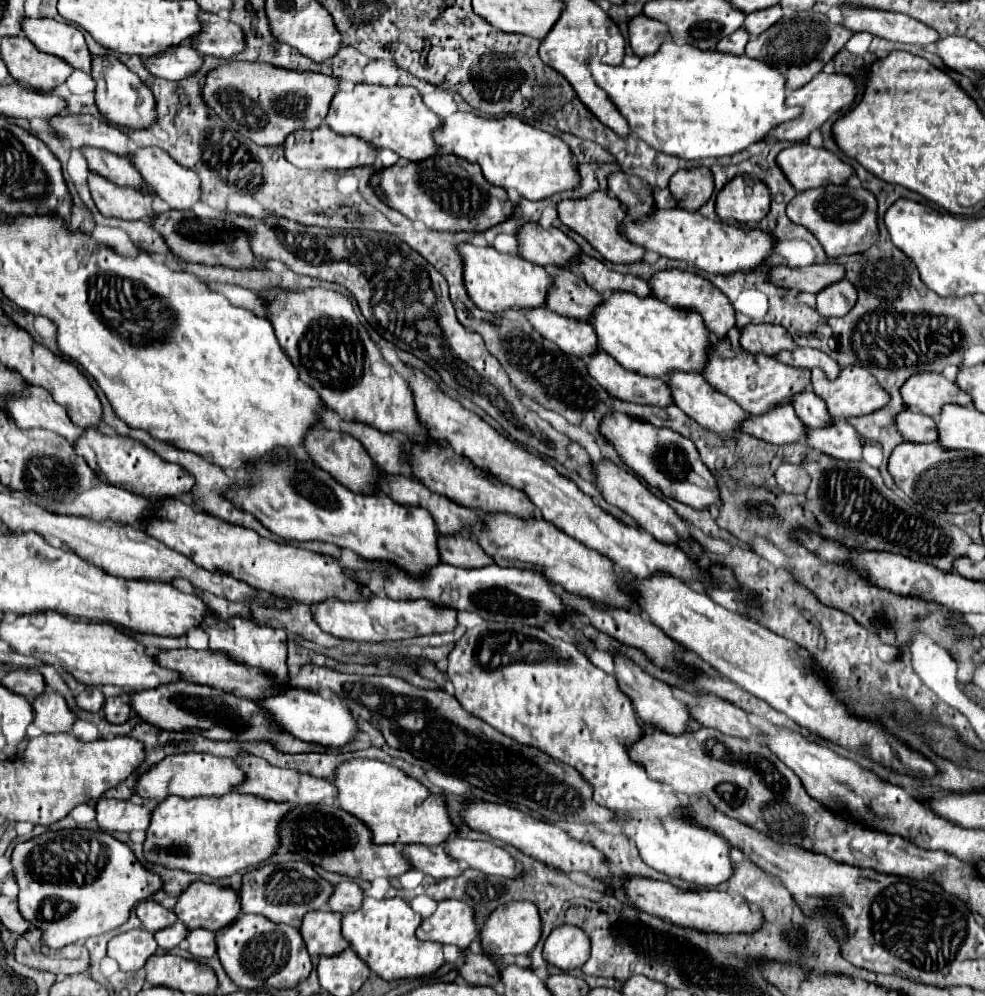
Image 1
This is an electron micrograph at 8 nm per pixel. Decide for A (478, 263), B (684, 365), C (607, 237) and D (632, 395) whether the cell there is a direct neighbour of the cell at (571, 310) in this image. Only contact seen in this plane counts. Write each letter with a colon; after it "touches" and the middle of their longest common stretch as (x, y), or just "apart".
A: touches (551, 286)
B: touches (595, 309)
C: apart
D: apart

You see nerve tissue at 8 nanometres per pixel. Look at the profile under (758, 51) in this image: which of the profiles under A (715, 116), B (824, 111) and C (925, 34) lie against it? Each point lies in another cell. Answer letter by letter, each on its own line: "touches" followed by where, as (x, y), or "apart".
A: touches (772, 64)
B: touches (806, 83)
C: touches (848, 29)

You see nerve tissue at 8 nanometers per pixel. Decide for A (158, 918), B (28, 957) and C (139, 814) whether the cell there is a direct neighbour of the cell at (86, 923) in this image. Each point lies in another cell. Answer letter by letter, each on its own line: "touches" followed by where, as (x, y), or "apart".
A: touches (142, 901)
B: touches (53, 947)
C: touches (105, 831)

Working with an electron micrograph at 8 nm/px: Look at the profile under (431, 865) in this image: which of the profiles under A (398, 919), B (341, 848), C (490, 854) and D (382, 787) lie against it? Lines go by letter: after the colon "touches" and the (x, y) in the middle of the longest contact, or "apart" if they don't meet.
A: apart
B: touches (406, 857)
C: touches (453, 857)
D: touches (421, 844)

